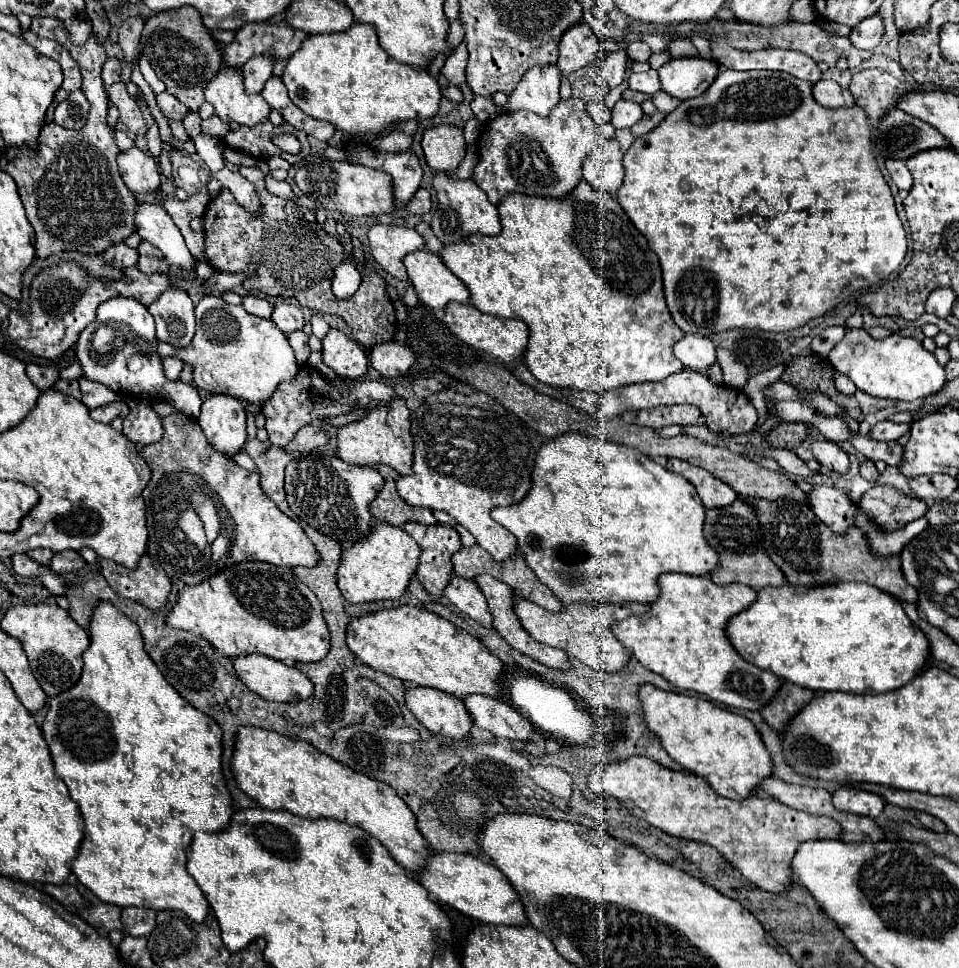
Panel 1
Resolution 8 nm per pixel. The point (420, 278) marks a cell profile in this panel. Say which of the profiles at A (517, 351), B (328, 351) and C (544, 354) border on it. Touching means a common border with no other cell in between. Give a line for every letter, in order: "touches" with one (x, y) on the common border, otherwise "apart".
A: touches (456, 302)
B: apart
C: touches (456, 276)

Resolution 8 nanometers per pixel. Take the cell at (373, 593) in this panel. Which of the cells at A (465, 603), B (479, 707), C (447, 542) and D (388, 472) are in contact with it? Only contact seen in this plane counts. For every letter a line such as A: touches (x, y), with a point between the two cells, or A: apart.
A: apart
B: apart
C: touches (418, 546)
D: touches (388, 523)

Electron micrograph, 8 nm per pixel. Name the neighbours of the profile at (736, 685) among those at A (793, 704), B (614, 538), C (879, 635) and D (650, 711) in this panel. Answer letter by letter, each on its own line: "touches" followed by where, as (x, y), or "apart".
A: touches (773, 695)
B: touches (674, 572)
C: touches (738, 652)
D: touches (715, 703)

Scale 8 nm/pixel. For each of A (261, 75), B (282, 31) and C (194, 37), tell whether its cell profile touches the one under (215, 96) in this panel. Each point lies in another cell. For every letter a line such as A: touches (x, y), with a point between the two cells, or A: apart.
A: touches (244, 84)
B: touches (232, 66)
C: touches (208, 82)

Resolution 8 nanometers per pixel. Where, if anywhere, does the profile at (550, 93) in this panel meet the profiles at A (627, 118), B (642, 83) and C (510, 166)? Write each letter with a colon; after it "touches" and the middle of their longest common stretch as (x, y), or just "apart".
A: apart
B: apart
C: touches (532, 111)

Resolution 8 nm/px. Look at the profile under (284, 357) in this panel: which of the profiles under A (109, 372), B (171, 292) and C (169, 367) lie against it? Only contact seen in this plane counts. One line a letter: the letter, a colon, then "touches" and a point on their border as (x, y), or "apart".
A: touches (158, 351)
B: touches (192, 337)
C: touches (175, 357)

